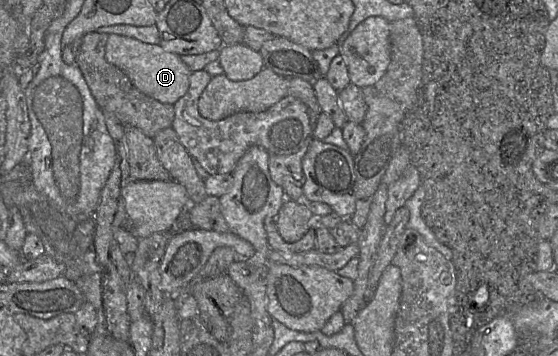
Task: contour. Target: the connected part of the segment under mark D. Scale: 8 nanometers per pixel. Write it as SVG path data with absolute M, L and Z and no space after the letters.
M110 34L106 44L105 59L121 69L139 91L163 104L174 105L188 91L192 71L183 62L181 56L167 52L159 45Z

